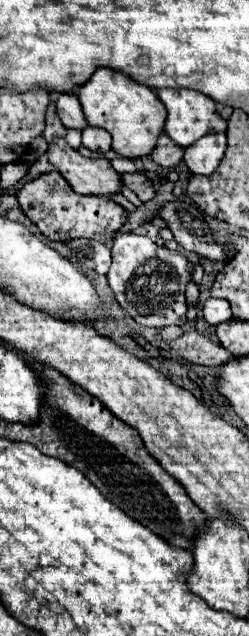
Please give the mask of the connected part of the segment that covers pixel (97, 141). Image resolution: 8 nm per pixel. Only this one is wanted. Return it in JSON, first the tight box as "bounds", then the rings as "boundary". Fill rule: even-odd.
{"bounds":[82,127,110,153],"boundary":[[[86,127],[82,131],[82,145],[88,147],[90,151],[98,151],[98,153],[106,153],[110,149],[110,135],[104,129],[98,127]]]}

